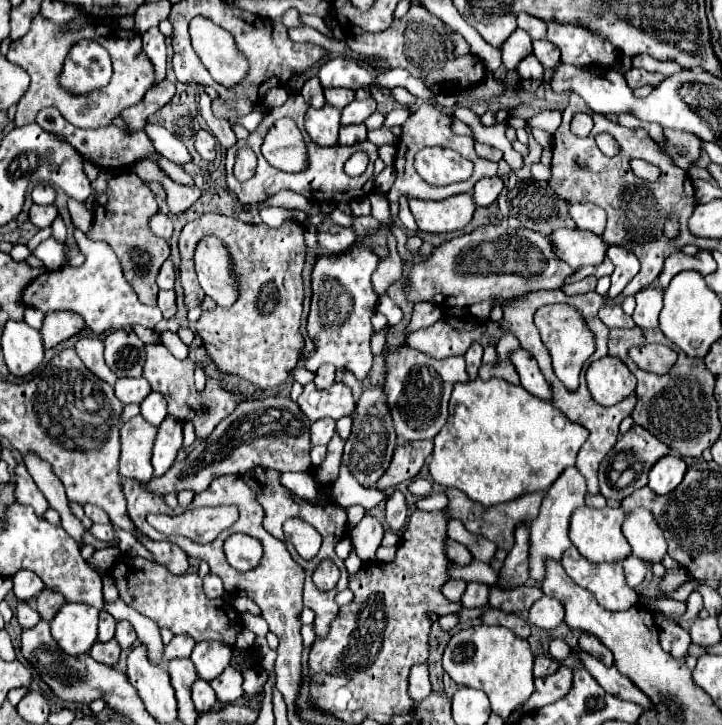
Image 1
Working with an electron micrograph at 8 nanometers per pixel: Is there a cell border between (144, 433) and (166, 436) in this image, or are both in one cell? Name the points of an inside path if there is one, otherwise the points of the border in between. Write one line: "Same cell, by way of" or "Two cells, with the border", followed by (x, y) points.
Two cells, with the border (154, 476), (152, 466), (152, 450), (157, 436), (158, 427)

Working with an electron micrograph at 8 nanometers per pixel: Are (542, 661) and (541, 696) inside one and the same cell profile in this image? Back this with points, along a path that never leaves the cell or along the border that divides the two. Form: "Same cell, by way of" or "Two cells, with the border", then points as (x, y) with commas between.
Two cells, with the border (534, 678), (546, 677), (547, 675), (555, 674), (556, 672), (558, 672), (561, 666)

